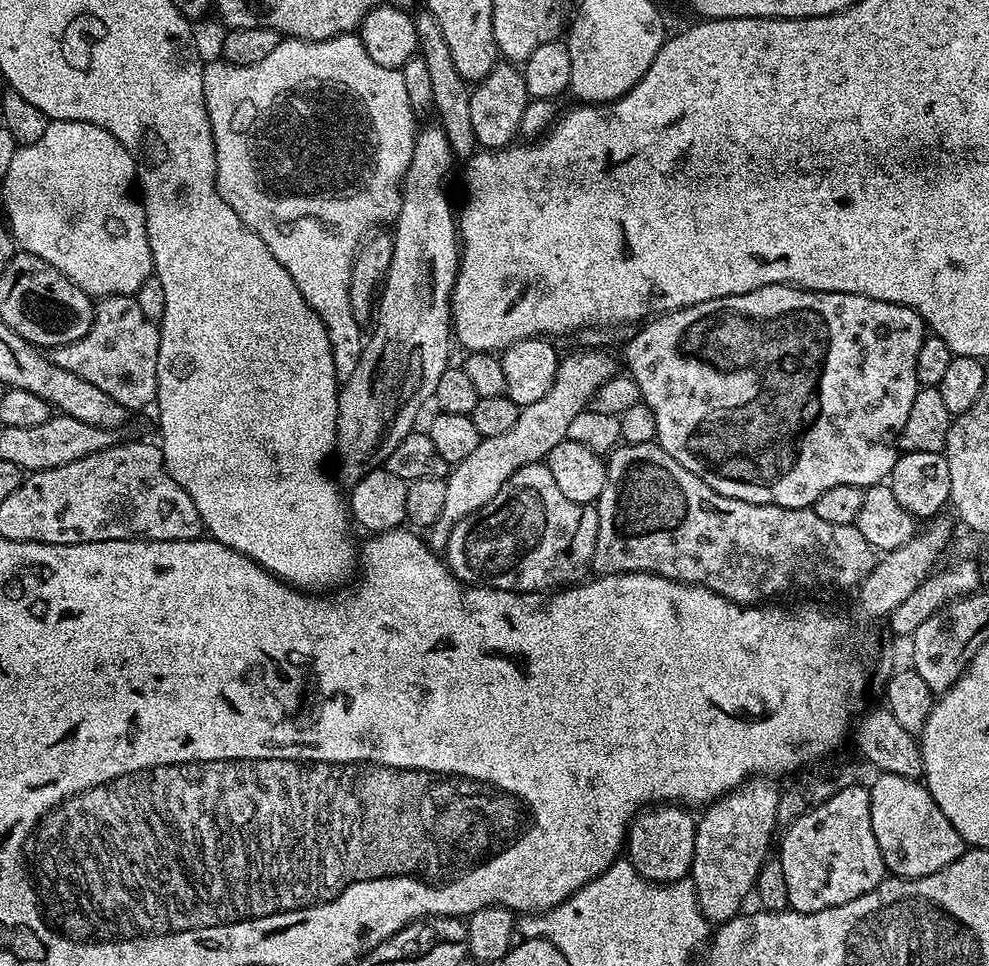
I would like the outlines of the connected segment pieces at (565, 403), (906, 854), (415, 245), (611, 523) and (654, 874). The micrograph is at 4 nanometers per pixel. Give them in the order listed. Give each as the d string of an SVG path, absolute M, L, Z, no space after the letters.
M580 350L577 356L565 355L556 371L554 386L550 386L548 393L543 398L538 398L538 402L521 408L518 422L514 422L511 430L506 430L506 434L483 437L479 446L467 458L451 465L446 477L446 503L442 509L442 518L438 518L438 522L434 522L426 532L429 548L447 549L450 530L459 520L486 506L486 502L498 494L510 474L527 464L541 463L550 454L550 450L558 446L558 442L568 439L570 418L582 414L591 405L592 395L598 386L617 375L618 364L616 368L615 362L604 352L607 351Z
M879 773L877 780L870 784L870 822L874 826L874 838L878 838L878 850L882 850L884 867L893 877L913 880L934 874L942 870L942 866L950 866L959 856L965 852L964 839L950 826L950 818L938 810L938 802L924 787L920 780L902 778L898 774Z
M440 126L434 128L421 127L416 134L414 142L414 158L410 162L410 166L404 175L404 187L400 193L400 213L396 215L394 221L394 258L390 258L390 270L388 275L382 281L382 287L378 293L378 307L374 312L374 325L376 329L372 332L372 337L367 337L366 343L359 351L360 361L354 366L354 372L350 374L350 378L346 378L340 384L340 397L338 398L338 422L336 423L336 451L335 459L340 459L340 472L344 476L348 476L351 472L355 474L363 474L371 472L372 469L381 467L388 459L390 454L394 454L394 450L398 446L398 442L402 442L402 438L406 438L406 434L410 434L416 427L416 419L420 416L420 411L424 408L424 403L431 401L436 395L436 387L438 386L438 378L442 378L442 374L450 367L448 360L448 340L450 344L450 325L452 323L452 291L454 290L454 282L456 275L460 269L460 245L458 243L458 220L454 215L454 204L448 201L448 196L444 193L444 175L452 168L452 160L454 161L454 153L450 142L444 130Z
M625 444L612 449L606 456L606 486L602 486L600 499L596 501L596 513L598 514L598 538L594 542L594 554L590 565L591 571L596 576L609 576L619 572L649 572L655 576L665 576L671 580L681 580L684 584L700 584L709 588L711 592L717 592L722 598L726 598L735 604L745 606L760 606L773 598L780 598L783 592L791 588L849 588L855 589L864 581L866 574L876 565L877 557L874 549L866 538L862 538L862 530L858 530L855 524L846 526L834 526L834 522L826 522L818 518L814 510L810 508L787 508L777 504L755 504L754 502L742 502L738 498L730 498L718 494L698 474L690 474L686 466L674 462L666 450L662 450L659 444Z
M665 802L637 811L632 825L628 827L626 858L638 874L655 884L672 884L675 880L685 879L692 870L696 822L697 817L691 816L679 804Z

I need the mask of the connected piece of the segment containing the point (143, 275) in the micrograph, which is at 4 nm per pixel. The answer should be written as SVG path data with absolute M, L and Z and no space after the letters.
M77 120L51 121L46 126L42 138L38 138L38 142L34 142L33 145L17 147L14 158L10 162L10 170L6 170L6 174L2 178L2 184L4 184L4 212L8 215L6 223L12 229L12 237L16 239L17 245L23 251L42 258L42 262L50 262L50 266L62 270L62 274L66 274L66 278L70 278L70 282L74 282L89 296L93 298L135 296L142 286L142 282L146 282L149 276L153 275L150 242L148 241L146 222L144 221L144 206L134 191L138 184L136 163L126 150L126 146L122 146L122 142L118 142L118 138L114 138L114 134L102 130L102 126L94 126L90 122L78 122Z

